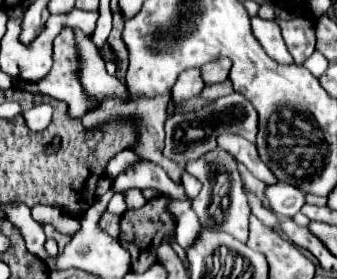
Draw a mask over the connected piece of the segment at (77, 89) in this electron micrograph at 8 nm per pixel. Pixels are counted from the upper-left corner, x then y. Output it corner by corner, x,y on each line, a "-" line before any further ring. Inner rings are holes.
64,28
64,31
54,39
54,55
52,55
52,59
54,59
54,65
52,65
50,73
44,79
40,79
38,83
22,83
22,85
18,85
18,89
28,91
28,93
36,93
36,95
48,95
52,99
60,99
60,101
68,103
68,117
74,119
74,121
80,121
88,111
96,109
101,99
94,97
94,95
88,95
84,91
82,83
78,81
78,75
76,75
78,47
76,47
76,37
74,37
74,31
71,28

